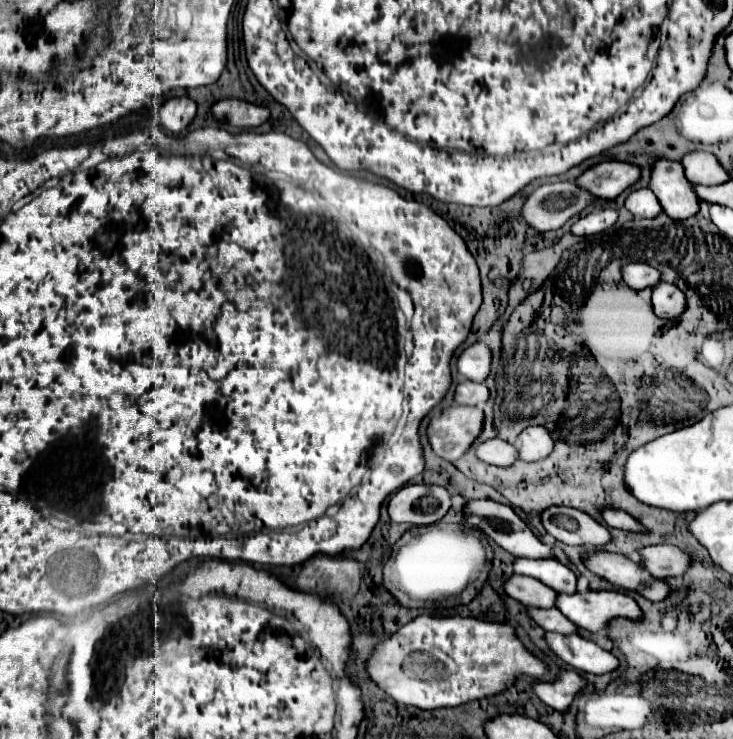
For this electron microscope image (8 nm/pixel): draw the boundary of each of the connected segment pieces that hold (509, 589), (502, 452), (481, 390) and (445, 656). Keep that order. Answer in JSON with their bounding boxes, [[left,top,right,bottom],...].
[[504,576,556,608],[476,438,516,466],[454,380,488,406],[366,614,546,710]]

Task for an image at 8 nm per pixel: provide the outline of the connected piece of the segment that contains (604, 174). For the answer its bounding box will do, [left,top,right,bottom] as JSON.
[574,162,640,200]

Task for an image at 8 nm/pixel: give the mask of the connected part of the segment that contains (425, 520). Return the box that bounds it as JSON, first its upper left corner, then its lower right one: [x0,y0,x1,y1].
[388,484,450,524]

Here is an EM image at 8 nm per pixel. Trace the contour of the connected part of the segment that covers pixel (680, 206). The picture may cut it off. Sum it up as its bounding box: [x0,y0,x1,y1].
[648,158,698,220]

